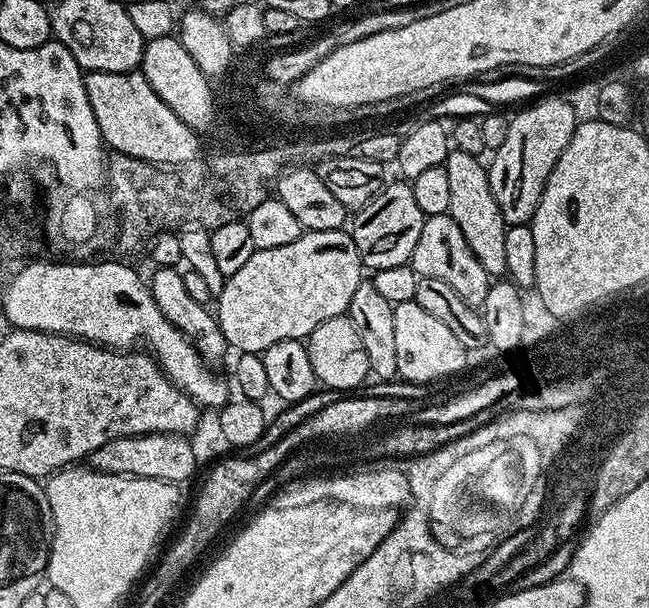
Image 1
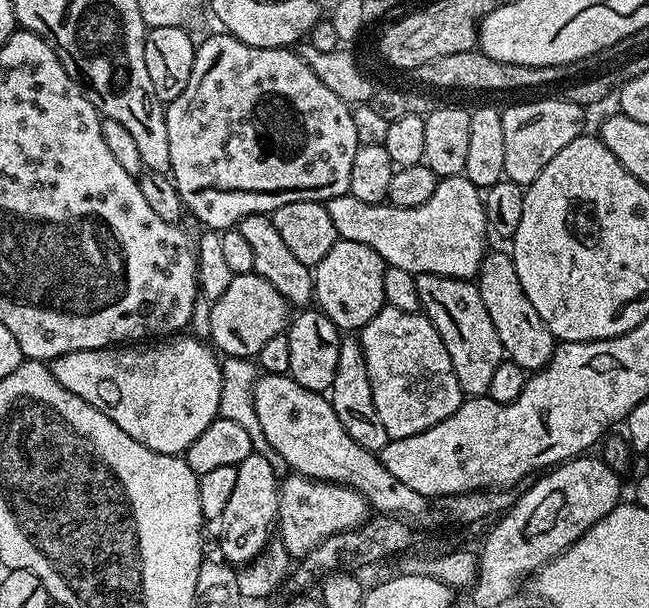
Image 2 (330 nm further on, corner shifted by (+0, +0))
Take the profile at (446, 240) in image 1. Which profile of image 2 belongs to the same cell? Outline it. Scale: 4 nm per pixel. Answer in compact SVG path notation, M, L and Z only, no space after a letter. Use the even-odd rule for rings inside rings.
M429 272L419 273L416 285L423 315L427 316L434 330L438 330L442 346L446 346L446 354L450 354L458 386L464 391L465 397L488 395L494 370L498 370L506 357L498 330L494 330L494 322L490 322L490 314L486 314L479 287L472 280L459 280Z

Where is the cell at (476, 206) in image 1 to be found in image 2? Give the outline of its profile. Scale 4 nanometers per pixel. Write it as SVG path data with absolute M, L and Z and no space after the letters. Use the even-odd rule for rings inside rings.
M489 251L478 273L478 287L482 303L486 306L486 314L490 314L494 330L498 330L505 357L522 366L529 374L545 368L558 341L546 322L542 322L538 310L534 310L530 298L526 298L526 290L522 290L522 282L518 282L518 270L514 270L514 262L507 251Z

